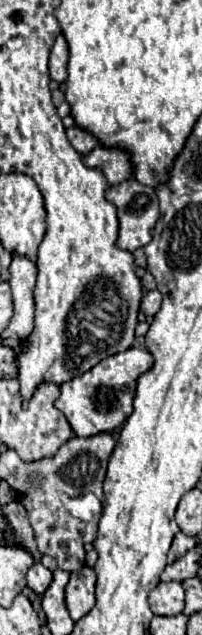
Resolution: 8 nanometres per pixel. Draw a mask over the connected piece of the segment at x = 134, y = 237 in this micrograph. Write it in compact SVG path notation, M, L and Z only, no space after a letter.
M129 178L129 180L109 188L107 200L117 208L117 218L119 218L117 246L121 250L129 250L129 252L147 246L153 238L153 228L155 228L155 222L159 218L159 200L157 200L155 190L139 184L135 178Z

